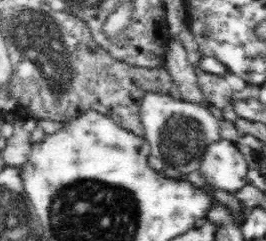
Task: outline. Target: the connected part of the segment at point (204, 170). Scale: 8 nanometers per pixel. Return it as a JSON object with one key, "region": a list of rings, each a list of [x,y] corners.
{"region":[[[227,139],[207,147],[198,170],[207,184],[223,191],[239,191],[248,185],[247,162],[236,144]]]}

